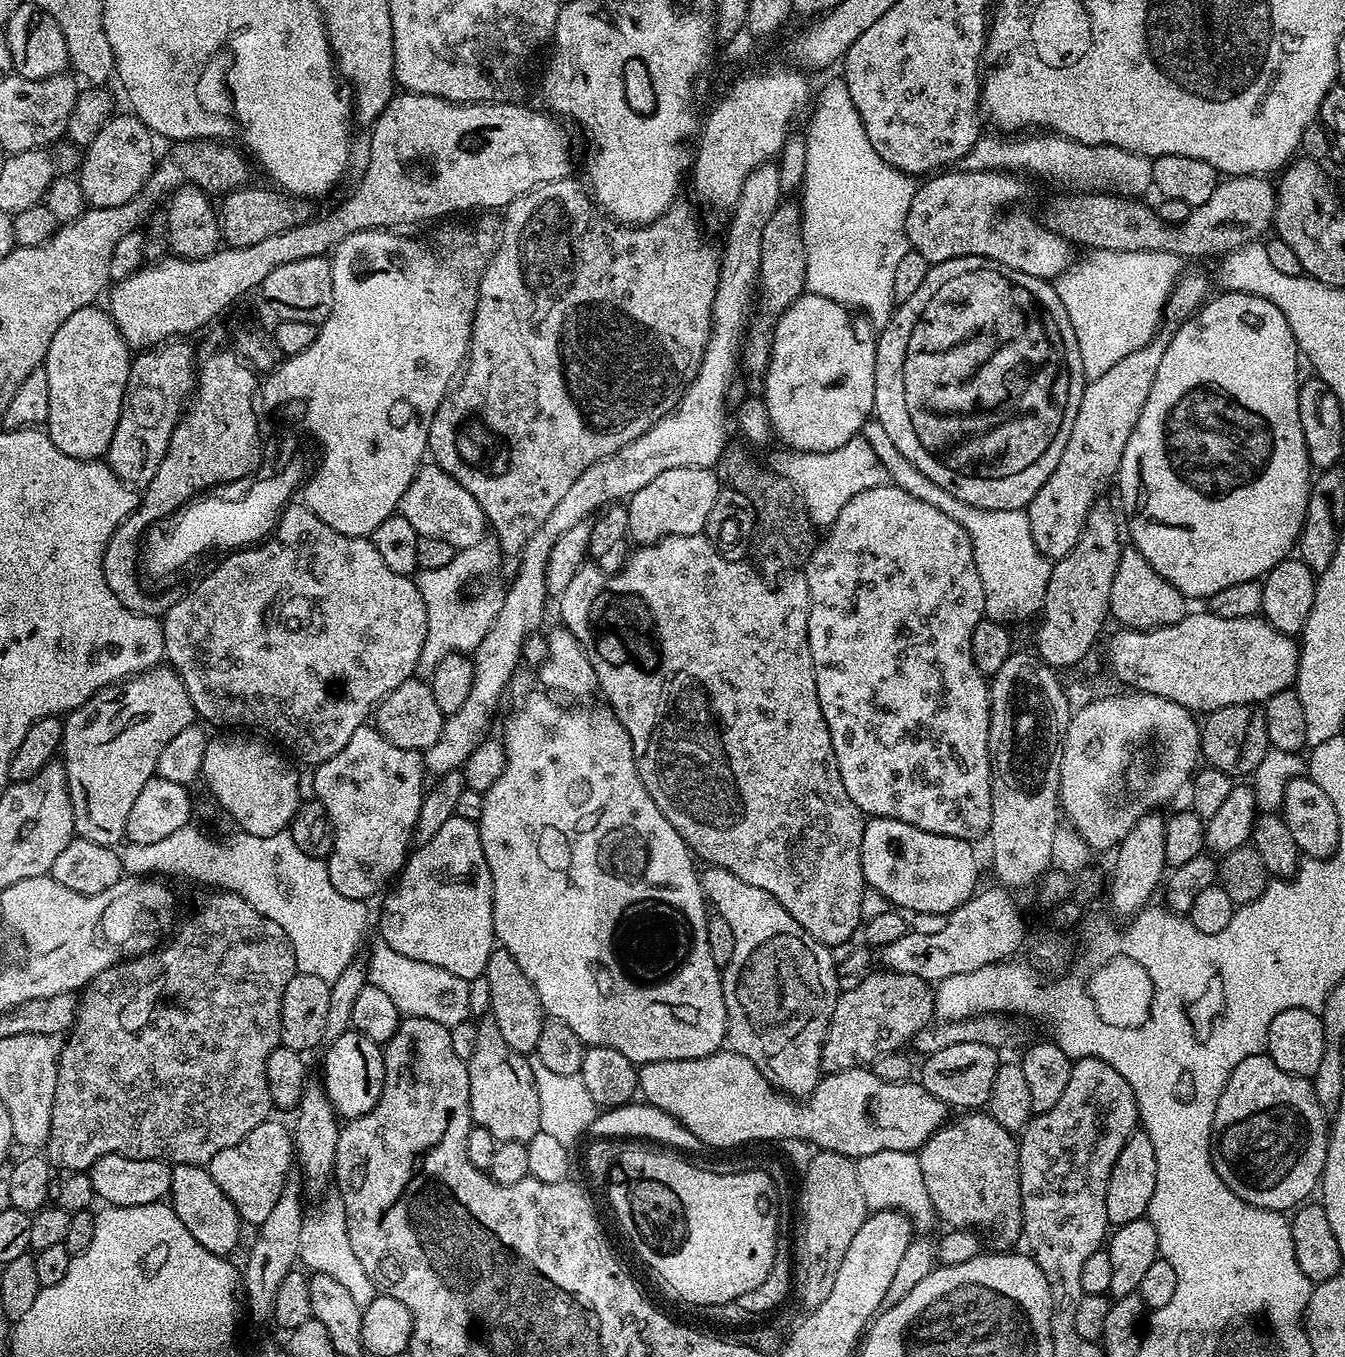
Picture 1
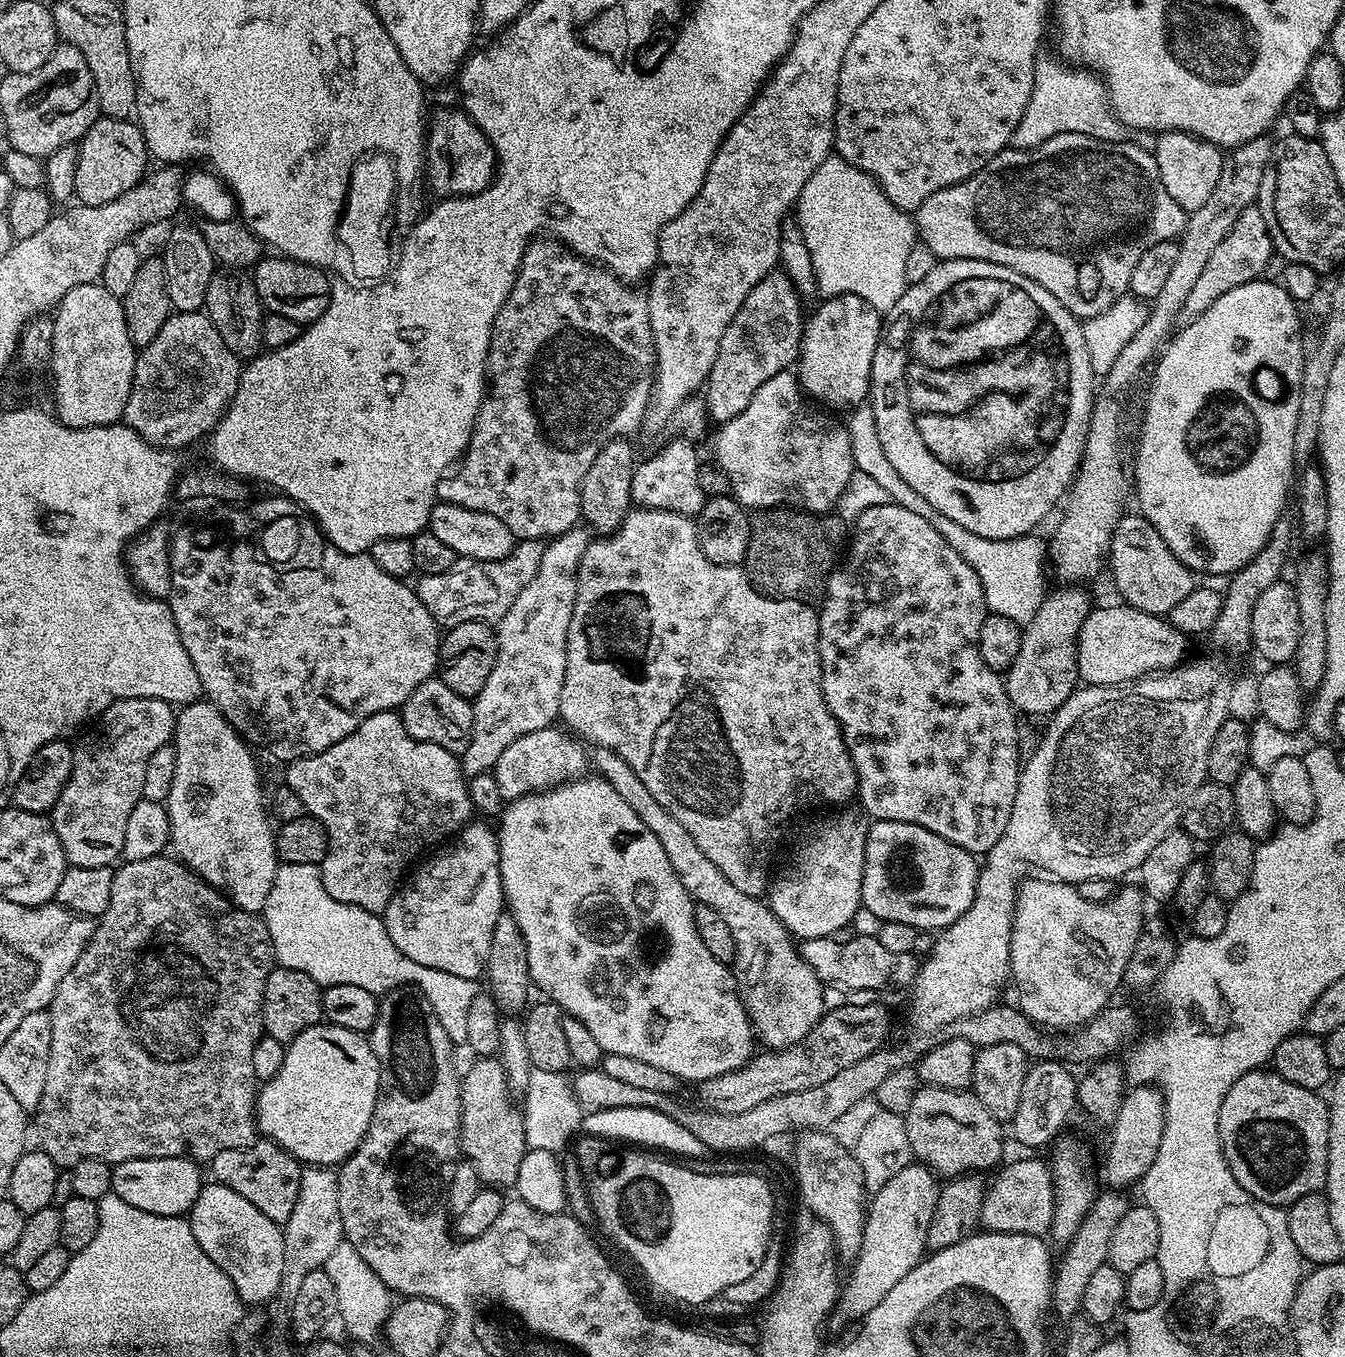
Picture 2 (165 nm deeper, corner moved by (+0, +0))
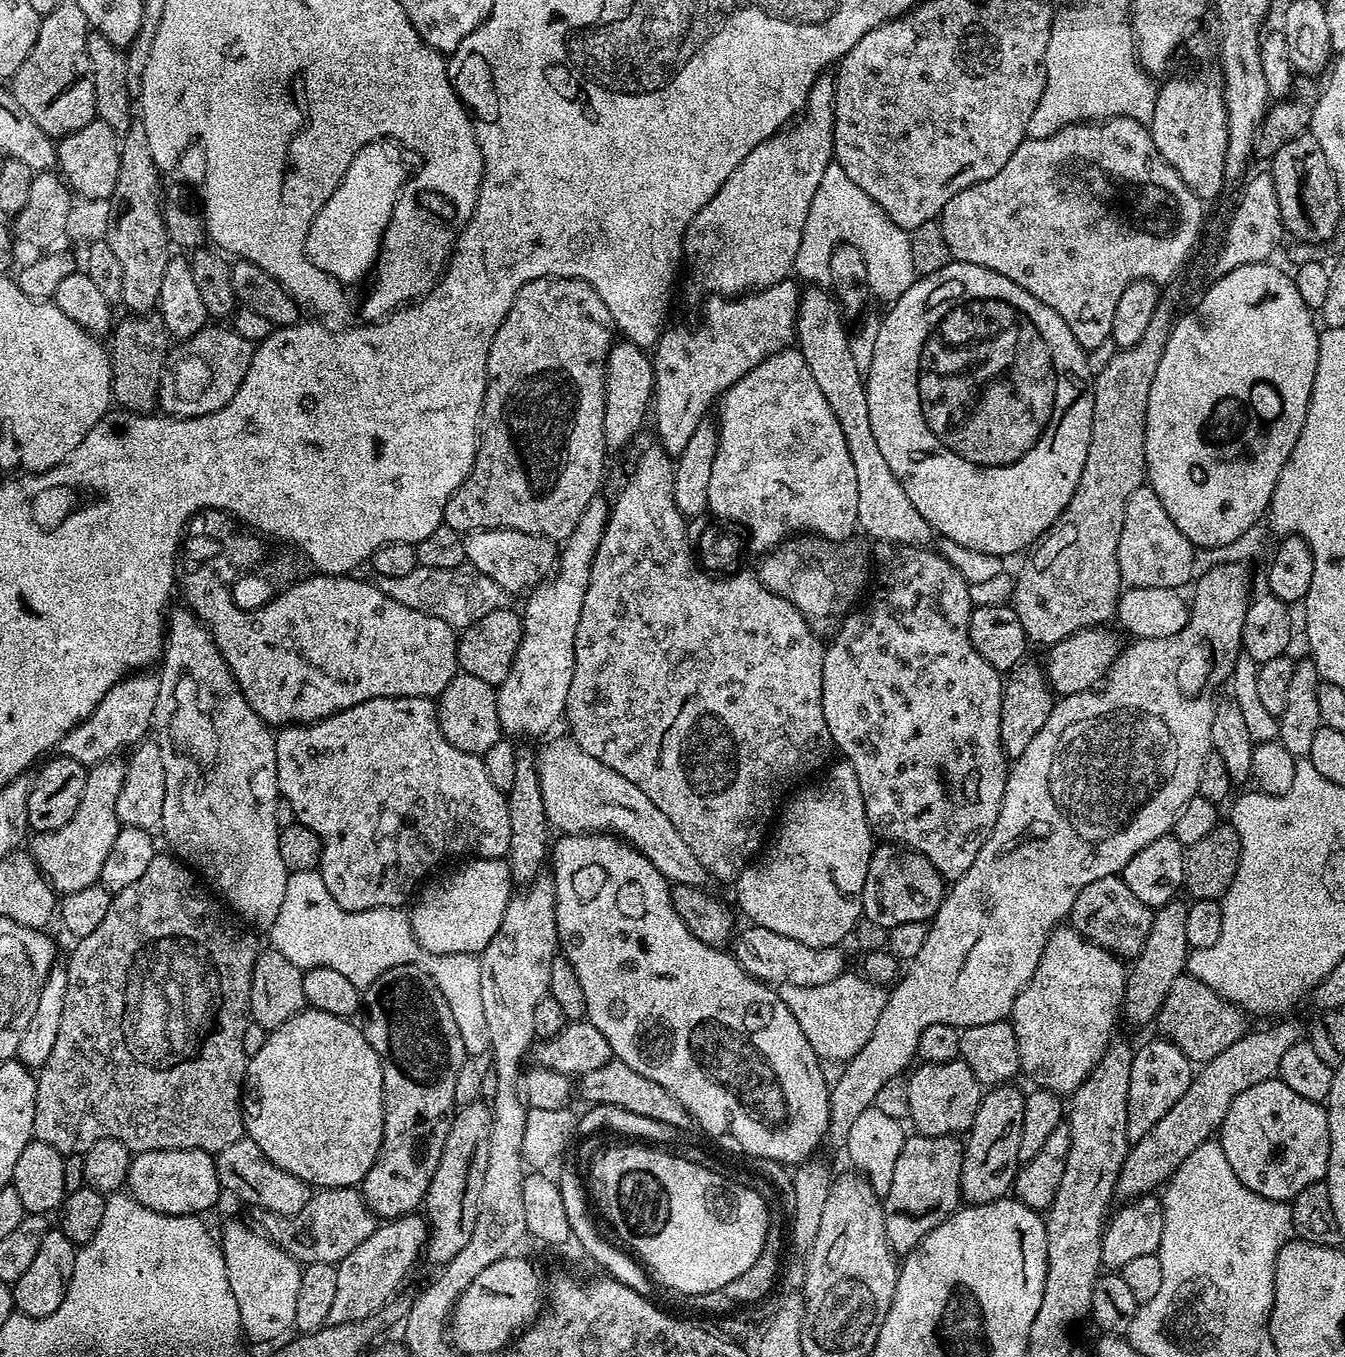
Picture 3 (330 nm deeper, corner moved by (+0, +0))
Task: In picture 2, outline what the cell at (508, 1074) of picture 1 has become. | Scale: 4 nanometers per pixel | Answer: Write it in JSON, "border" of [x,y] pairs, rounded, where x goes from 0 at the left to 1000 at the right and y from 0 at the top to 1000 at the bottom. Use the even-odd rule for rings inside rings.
{"border":[[[355,780],[352,789],[342,797],[342,847],[350,855],[361,873],[375,877],[383,873],[385,859],[393,850],[390,820],[381,814],[381,803],[371,780]]]}

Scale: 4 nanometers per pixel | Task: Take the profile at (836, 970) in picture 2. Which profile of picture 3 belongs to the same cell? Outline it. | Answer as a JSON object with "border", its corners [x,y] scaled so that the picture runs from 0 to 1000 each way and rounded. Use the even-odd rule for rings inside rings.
{"border":[[[563,681],[556,682],[556,685],[553,688],[552,687],[546,693],[547,708],[561,722],[566,723],[572,727],[579,727],[581,725],[587,725],[587,727],[611,727],[613,724],[620,724],[620,721],[628,718],[628,704],[625,702],[625,699],[624,698],[603,699],[596,694],[590,694],[590,691],[584,691],[581,688],[575,688],[575,685],[570,685]]]}

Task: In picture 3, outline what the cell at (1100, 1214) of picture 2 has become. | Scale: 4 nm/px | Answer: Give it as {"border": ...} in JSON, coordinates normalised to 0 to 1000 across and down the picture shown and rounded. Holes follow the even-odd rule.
{"border":[[[961,752],[950,753],[943,758],[927,760],[916,771],[896,783],[888,792],[881,806],[840,845],[835,855],[830,872],[829,882],[834,886],[856,881],[868,872],[869,867],[906,832],[914,812],[925,803],[936,797],[946,795],[952,789],[954,777],[969,766],[970,758]]]}

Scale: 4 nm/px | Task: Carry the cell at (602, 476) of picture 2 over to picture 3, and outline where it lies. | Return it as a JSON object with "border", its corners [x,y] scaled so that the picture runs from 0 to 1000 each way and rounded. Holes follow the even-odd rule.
{"border":[[[469,252],[456,253],[452,262],[451,278],[449,279],[449,329],[453,334],[464,330],[479,314],[479,309],[483,309],[483,301],[486,298],[488,279],[485,272],[485,263],[480,257]]]}

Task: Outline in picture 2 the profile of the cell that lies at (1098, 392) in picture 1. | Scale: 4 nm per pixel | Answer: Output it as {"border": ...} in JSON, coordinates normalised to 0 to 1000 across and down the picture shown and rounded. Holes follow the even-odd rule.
{"border":[[[935,152],[923,155],[923,161],[920,161],[920,164],[917,164],[917,168],[914,169],[914,172],[912,172],[912,175],[906,178],[906,182],[900,186],[894,202],[886,211],[885,217],[877,228],[877,238],[881,239],[886,236],[890,236],[894,231],[900,228],[900,225],[903,225],[903,223],[906,223],[906,220],[909,220],[909,217],[917,214],[917,211],[938,206],[942,201],[943,194],[946,190],[944,169],[941,169],[941,161],[938,161],[938,155]]]}

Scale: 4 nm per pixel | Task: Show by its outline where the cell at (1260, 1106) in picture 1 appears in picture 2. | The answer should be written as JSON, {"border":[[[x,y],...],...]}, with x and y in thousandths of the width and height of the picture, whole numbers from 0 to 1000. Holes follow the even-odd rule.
{"border":[[[935,789],[923,791],[923,794],[920,794],[920,797],[917,797],[917,800],[914,800],[912,809],[909,809],[909,818],[906,821],[906,836],[909,842],[910,853],[917,865],[917,868],[920,868],[920,874],[923,874],[923,877],[929,878],[933,884],[938,884],[942,887],[948,887],[949,889],[957,889],[961,887],[963,884],[968,883],[971,880],[982,878],[987,873],[987,814],[986,813],[985,808],[984,811],[983,808],[984,807],[971,803],[968,800],[962,800],[962,797],[956,797],[956,794],[953,794],[947,789]]]}

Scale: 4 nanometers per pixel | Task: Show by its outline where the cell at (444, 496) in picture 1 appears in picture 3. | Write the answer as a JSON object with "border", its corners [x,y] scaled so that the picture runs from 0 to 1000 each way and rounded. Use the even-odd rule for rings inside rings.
{"border":[[[356,389],[354,392],[347,393],[344,397],[347,415],[350,416],[352,419],[354,419],[358,423],[361,423],[361,426],[370,429],[370,432],[375,437],[395,437],[399,430],[407,427],[415,415],[415,404],[411,399],[397,394],[388,394],[381,389]]]}

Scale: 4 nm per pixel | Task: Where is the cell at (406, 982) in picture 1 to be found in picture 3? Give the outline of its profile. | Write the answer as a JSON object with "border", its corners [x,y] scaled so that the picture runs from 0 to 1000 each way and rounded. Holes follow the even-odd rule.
{"border":[[[237,642],[215,643],[213,660],[210,661],[210,668],[207,671],[207,676],[204,676],[201,689],[201,698],[205,699],[207,703],[210,703],[215,709],[219,709],[219,712],[225,715],[245,712],[245,715],[252,715],[268,730],[287,718],[287,715],[293,715],[293,712],[309,710],[320,719],[326,730],[329,730],[329,735],[332,735],[338,747],[341,762],[343,762],[346,776],[351,780],[364,777],[364,759],[358,744],[356,704],[315,701],[311,691],[308,691],[306,676],[300,668],[279,669],[268,672],[254,671],[251,665],[248,665],[245,656],[242,656],[242,650],[239,650]]]}

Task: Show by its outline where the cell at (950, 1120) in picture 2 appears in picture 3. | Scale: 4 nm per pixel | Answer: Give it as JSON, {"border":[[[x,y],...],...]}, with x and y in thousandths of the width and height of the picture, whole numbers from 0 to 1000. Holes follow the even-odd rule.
{"border":[[[713,780],[700,784],[685,783],[683,786],[679,786],[677,788],[678,793],[674,794],[675,803],[677,803],[675,825],[681,831],[679,832],[686,837],[711,837],[719,835],[724,827],[724,821],[727,821],[730,807],[730,800],[724,794],[724,789],[721,789],[721,786],[718,786],[718,783]]]}

